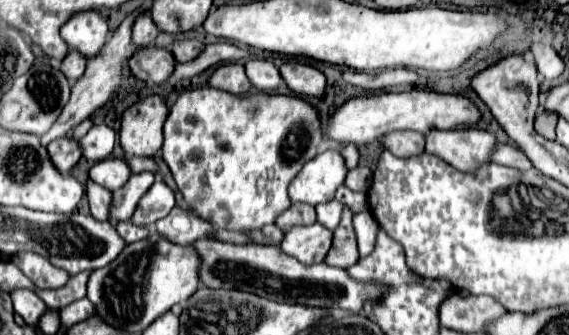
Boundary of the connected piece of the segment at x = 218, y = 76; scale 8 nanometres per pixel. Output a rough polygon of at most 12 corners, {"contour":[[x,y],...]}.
{"contour":[[239,63],[219,67],[209,85],[235,95],[253,89]]}

